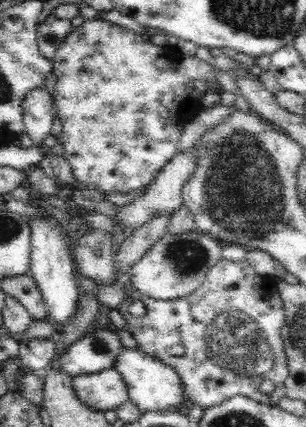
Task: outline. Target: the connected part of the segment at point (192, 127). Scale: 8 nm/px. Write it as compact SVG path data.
M218 106L200 110L200 112L192 117L193 119L186 124L186 128L184 128L184 132L182 132L182 136L180 136L178 144L176 144L176 146L178 146L177 152L186 152L188 148L192 148L206 131L213 129L221 121L228 118L234 111L237 111L235 106Z

